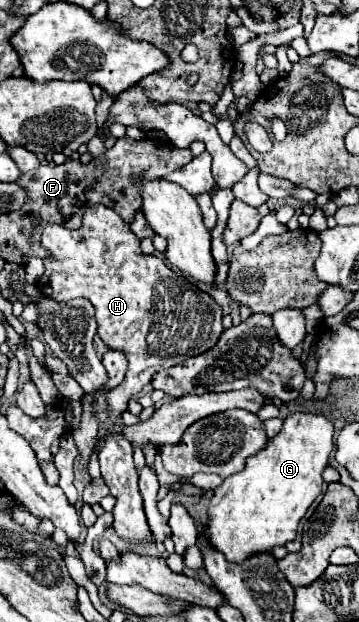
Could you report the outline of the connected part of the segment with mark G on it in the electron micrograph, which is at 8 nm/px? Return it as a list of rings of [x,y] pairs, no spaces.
[[[294,412],[284,420],[282,432],[270,440],[268,448],[256,456],[246,460],[244,472],[236,472],[228,476],[222,486],[214,490],[214,496],[208,504],[208,522],[206,522],[206,536],[214,550],[222,552],[228,562],[242,564],[250,556],[260,552],[272,552],[276,546],[284,546],[296,540],[298,524],[304,518],[308,506],[318,498],[322,492],[322,470],[328,464],[328,456],[334,448],[334,426],[320,414],[308,412]]]

